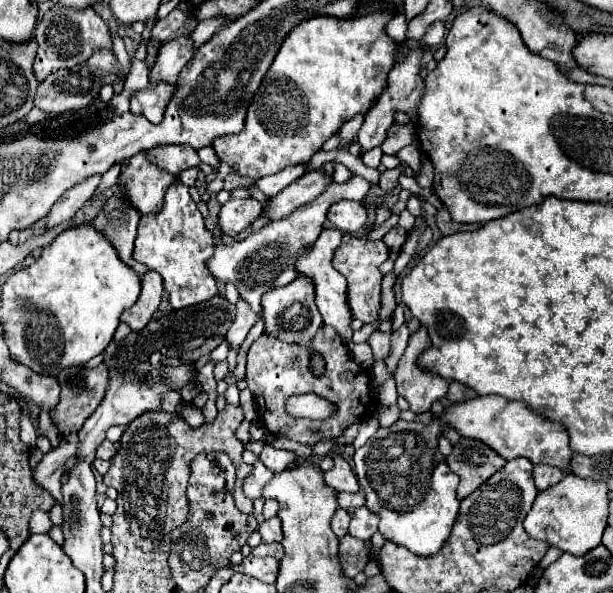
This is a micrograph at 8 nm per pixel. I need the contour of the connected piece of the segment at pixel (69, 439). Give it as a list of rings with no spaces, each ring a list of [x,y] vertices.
[[[77,432],[63,436],[59,448],[53,448],[49,454],[45,454],[33,472],[35,482],[45,490],[49,490],[57,502],[61,502],[61,476],[63,476],[61,472],[65,470],[65,462],[77,454],[77,444],[79,444]]]

